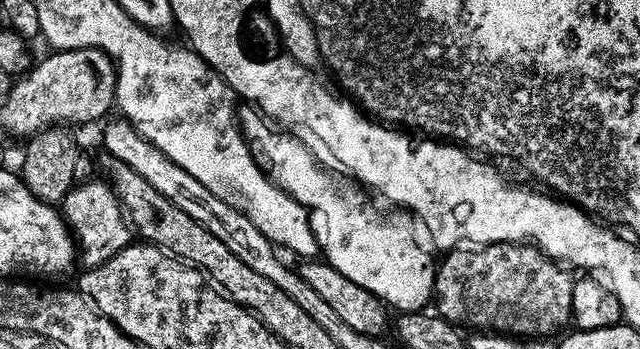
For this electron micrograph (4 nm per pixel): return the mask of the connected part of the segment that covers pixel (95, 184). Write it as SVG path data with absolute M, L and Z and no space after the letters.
M87 179L76 184L60 202L59 209L67 226L72 230L79 259L84 268L96 267L128 246L133 239L130 224L122 214L118 199L112 189L101 179Z

